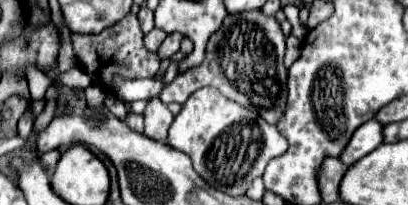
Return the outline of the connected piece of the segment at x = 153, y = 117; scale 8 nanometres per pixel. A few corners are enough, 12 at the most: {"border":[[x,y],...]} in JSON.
{"border":[[151,99],[143,111],[143,135],[167,145],[173,113]]}

